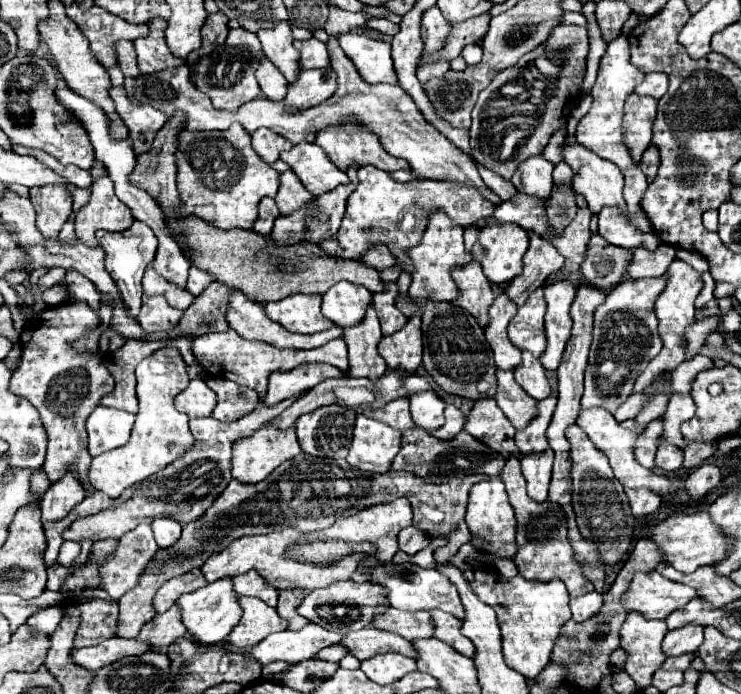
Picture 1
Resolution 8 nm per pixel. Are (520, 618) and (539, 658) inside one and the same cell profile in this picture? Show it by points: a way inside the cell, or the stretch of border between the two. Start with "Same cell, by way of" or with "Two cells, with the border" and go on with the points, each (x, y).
Same cell, by way of (527, 640)

